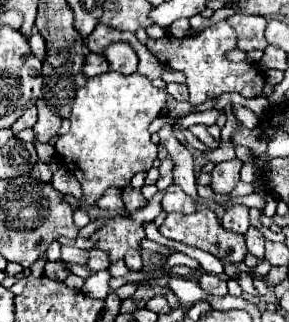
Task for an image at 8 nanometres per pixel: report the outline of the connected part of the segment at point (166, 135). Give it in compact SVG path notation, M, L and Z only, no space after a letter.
M171 124L163 126L159 132L159 138L161 138L161 144L167 148L169 156L173 158L175 162L175 168L173 168L173 176L175 176L175 184L181 186L185 193L191 198L199 198L197 188L195 188L195 172L193 172L193 158L187 150L185 144L181 144L173 132L171 132Z

